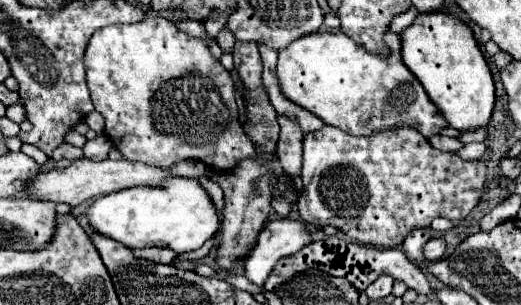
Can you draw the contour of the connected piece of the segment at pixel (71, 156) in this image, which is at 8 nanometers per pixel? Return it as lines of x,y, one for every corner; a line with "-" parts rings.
62,143
60,147
56,147
56,151
52,151
52,161
60,161
60,159
68,159
68,161
74,161
74,159
80,159
84,153
80,147
74,147
70,143

